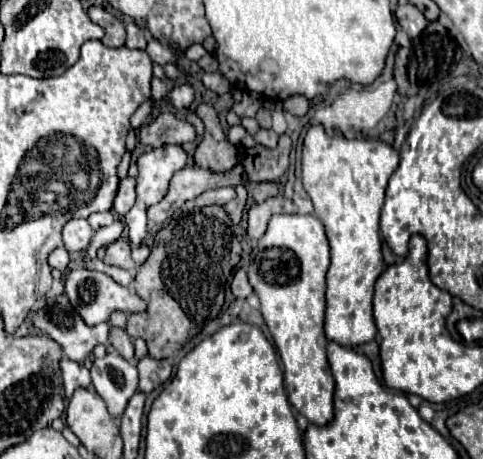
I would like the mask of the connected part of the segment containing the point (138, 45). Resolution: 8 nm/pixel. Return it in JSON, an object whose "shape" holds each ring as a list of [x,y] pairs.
{"shape":[[[127,23],[127,43],[125,47],[129,49],[145,49],[147,41],[145,41],[145,33],[135,25],[135,23]]]}

